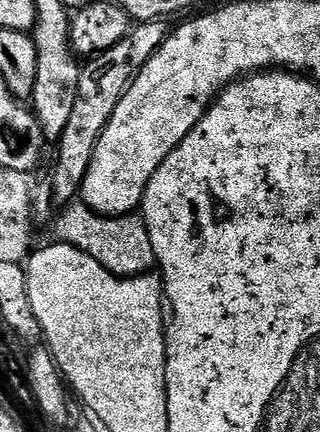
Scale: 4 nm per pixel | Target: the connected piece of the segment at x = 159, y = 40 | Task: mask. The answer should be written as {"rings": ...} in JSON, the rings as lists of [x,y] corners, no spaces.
{"rings":[[[162,20],[136,24],[119,43],[107,52],[91,57],[83,66],[76,91],[75,108],[71,111],[70,122],[57,138],[57,161],[51,181],[51,197],[56,208],[63,208],[74,202],[80,194],[83,179],[89,170],[94,147],[103,130],[114,114],[119,99],[134,80],[139,70],[150,61],[151,55],[162,45],[169,34],[169,27]]]}

